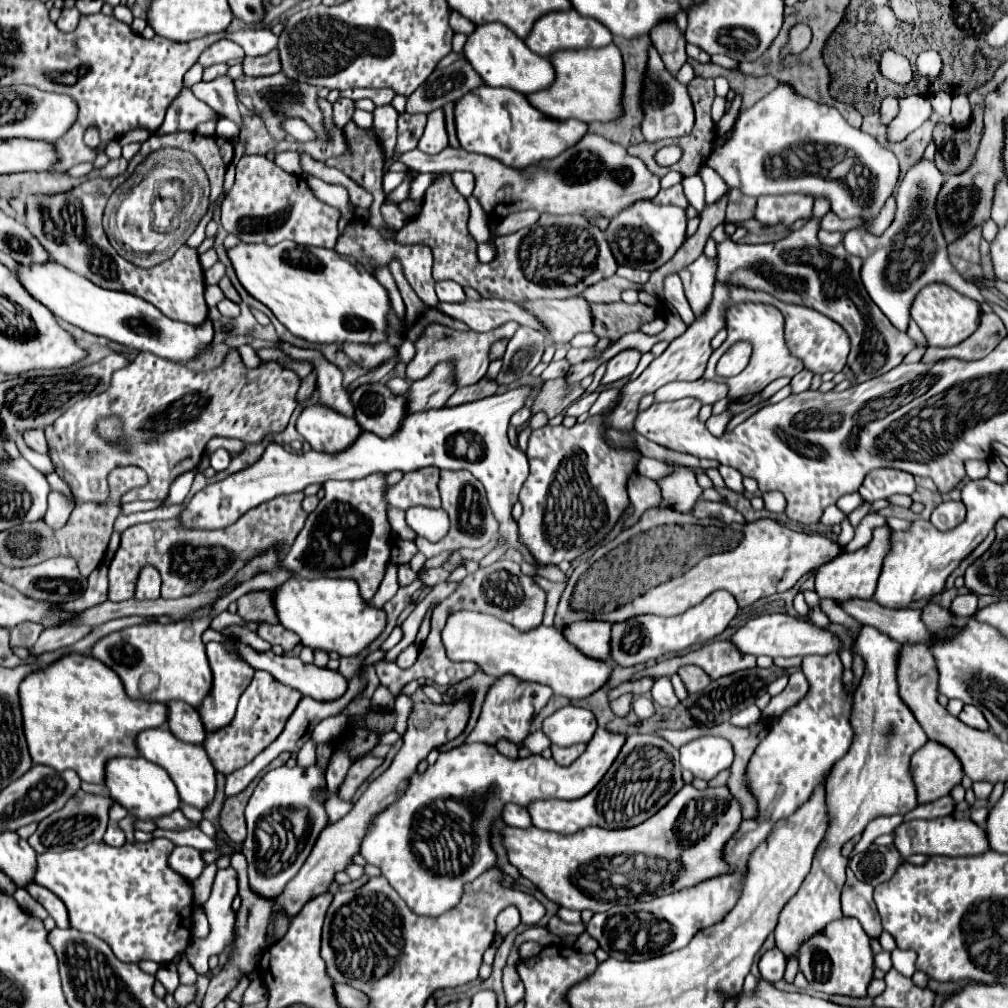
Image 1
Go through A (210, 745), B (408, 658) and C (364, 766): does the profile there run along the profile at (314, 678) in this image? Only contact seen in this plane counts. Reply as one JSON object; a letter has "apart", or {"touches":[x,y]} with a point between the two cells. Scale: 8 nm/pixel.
{"A":{"touches":[279,680]},"B":"apart","C":"apart"}

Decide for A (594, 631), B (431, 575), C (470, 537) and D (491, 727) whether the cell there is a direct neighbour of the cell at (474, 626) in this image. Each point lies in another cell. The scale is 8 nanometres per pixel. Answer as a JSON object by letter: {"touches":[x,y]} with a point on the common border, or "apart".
{"A":{"touches":[578,648]},"B":"apart","C":"apart","D":{"touches":[528,681]}}

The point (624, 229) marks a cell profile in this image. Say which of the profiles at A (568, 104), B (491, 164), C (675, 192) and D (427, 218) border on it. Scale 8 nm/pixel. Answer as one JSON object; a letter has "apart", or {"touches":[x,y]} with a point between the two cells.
{"A":"apart","B":{"touches":[629,205]},"C":{"touches":[667,204]},"D":{"touches":[610,248]}}

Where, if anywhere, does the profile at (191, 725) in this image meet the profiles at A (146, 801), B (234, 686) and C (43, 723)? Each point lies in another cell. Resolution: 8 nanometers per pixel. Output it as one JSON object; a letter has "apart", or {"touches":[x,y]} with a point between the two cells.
{"A":"apart","B":{"touches":[200,720]},"C":{"touches":[167,714]}}

